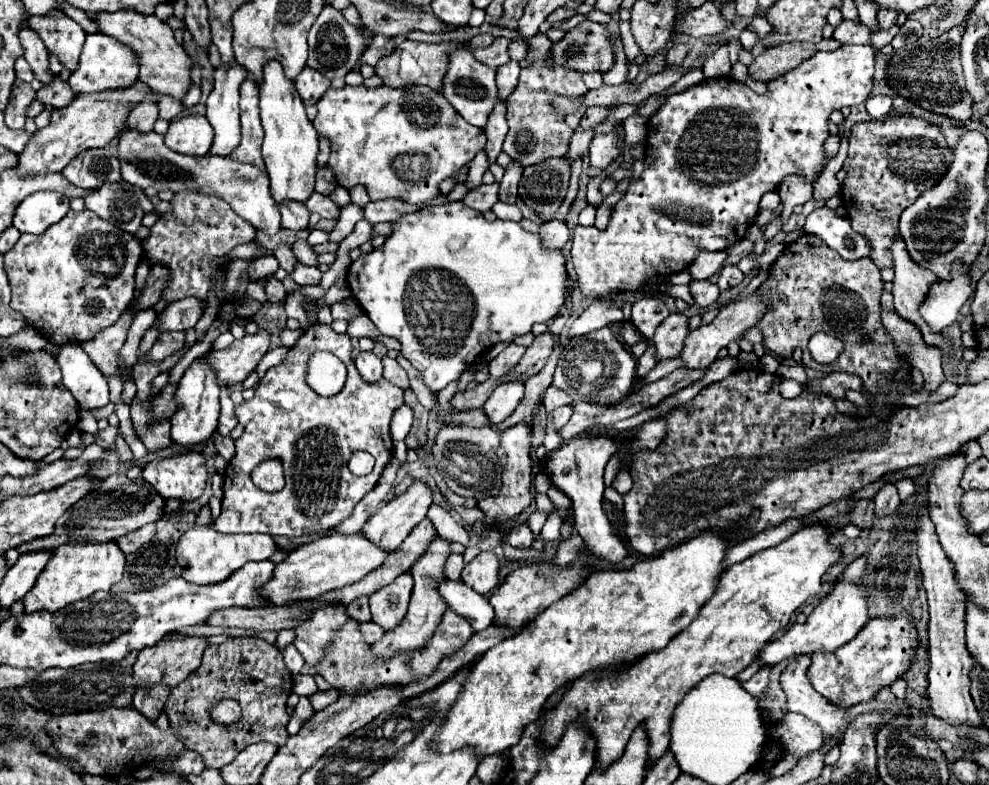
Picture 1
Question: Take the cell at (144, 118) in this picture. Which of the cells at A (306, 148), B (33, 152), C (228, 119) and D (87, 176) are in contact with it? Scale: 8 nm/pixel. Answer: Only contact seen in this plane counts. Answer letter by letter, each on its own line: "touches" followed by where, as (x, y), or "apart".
A: apart
B: touches (136, 105)
C: apart
D: apart

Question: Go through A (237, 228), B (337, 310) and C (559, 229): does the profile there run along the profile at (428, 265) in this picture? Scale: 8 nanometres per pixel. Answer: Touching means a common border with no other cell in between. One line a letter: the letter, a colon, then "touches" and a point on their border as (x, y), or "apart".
A: apart
B: touches (358, 304)
C: touches (543, 246)

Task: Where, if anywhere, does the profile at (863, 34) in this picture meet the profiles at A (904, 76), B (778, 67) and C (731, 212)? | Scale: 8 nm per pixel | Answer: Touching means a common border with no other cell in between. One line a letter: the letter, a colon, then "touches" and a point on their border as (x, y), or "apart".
A: apart
B: touches (837, 40)
C: touches (856, 43)

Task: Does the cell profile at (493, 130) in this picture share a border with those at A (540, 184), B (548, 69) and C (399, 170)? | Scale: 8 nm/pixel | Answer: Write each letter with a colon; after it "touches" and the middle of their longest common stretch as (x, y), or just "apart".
A: apart
B: touches (507, 125)
C: touches (486, 138)

